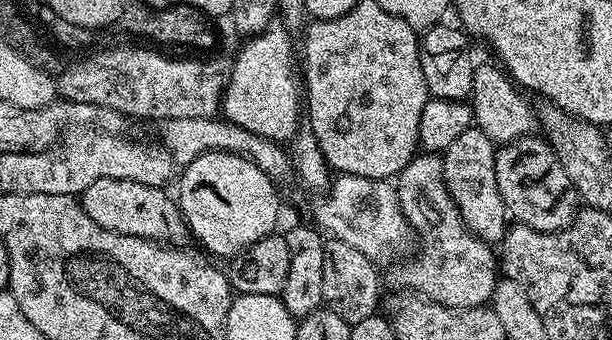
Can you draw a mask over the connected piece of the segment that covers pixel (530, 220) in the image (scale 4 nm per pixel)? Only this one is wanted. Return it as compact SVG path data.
M538 135L517 137L515 141L505 142L495 152L494 158L500 199L504 199L507 214L517 224L545 233L558 233L574 222L580 208L580 198L549 140L541 141Z

